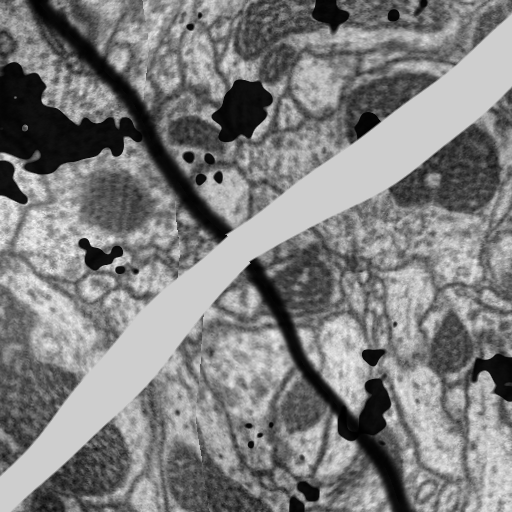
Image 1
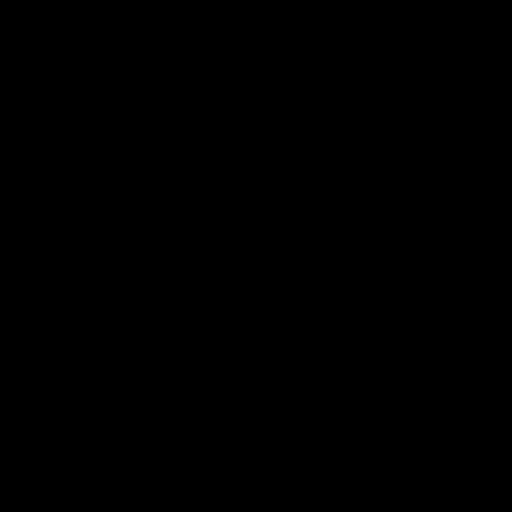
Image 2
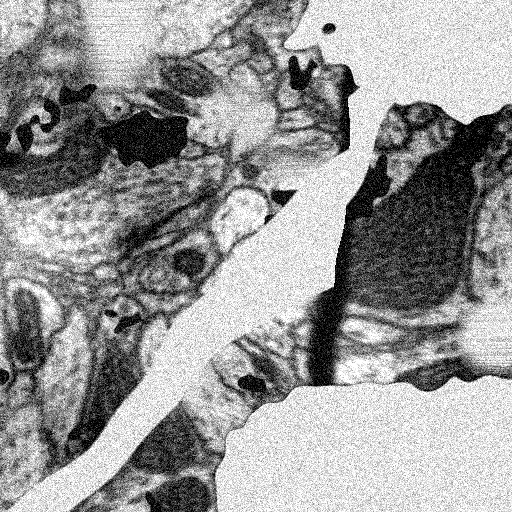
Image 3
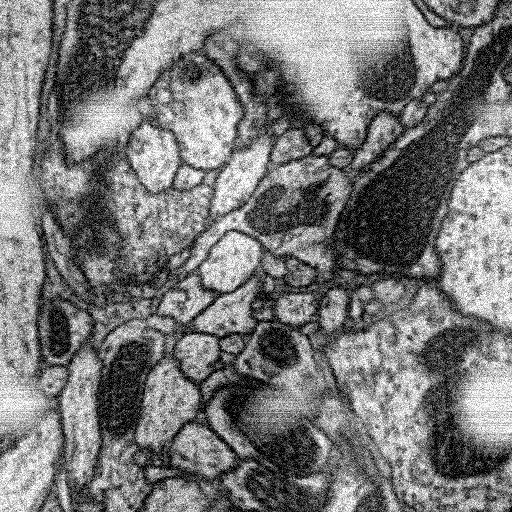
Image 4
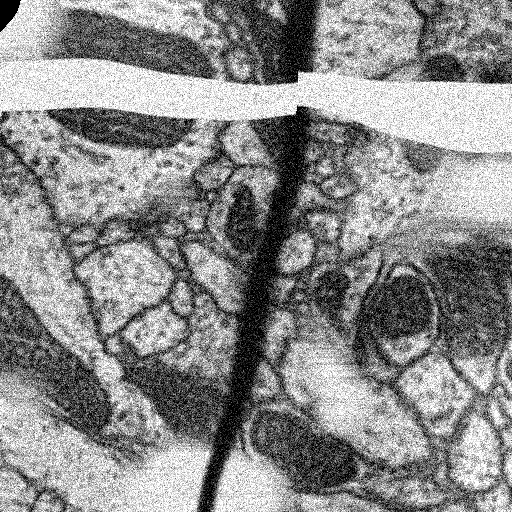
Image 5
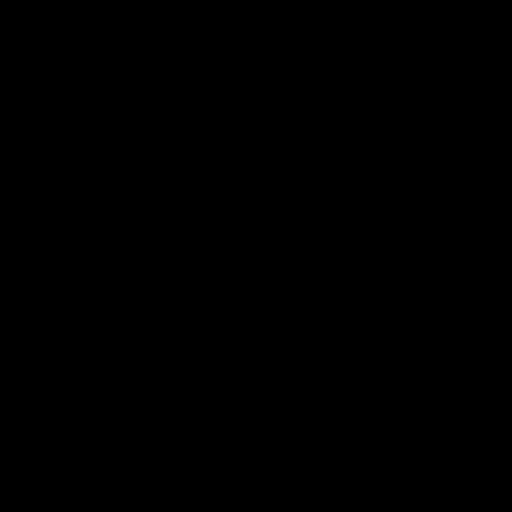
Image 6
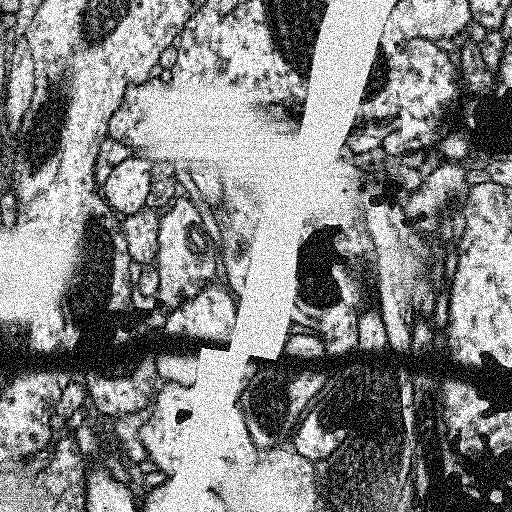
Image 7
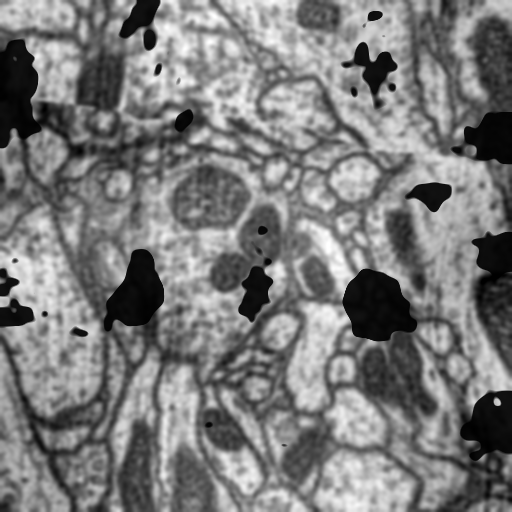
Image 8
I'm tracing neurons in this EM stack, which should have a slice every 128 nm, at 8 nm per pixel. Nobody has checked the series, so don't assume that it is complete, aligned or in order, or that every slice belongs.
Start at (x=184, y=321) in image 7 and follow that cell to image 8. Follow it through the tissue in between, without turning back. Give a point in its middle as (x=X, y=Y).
(x=323, y=324)

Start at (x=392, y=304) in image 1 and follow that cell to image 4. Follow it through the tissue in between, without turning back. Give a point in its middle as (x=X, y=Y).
(x=78, y=400)

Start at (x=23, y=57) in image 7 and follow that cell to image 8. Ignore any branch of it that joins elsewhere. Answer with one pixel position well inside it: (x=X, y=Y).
(x=437, y=96)

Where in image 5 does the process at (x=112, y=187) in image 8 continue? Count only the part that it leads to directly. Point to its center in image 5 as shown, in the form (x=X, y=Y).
(x=240, y=66)

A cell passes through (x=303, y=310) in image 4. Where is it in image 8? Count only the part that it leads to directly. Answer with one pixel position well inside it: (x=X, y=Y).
(x=279, y=331)

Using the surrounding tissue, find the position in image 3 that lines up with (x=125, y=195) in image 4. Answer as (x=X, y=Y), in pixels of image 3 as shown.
(x=111, y=169)

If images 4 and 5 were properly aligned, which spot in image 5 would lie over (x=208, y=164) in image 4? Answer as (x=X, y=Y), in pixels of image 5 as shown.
(x=172, y=283)

